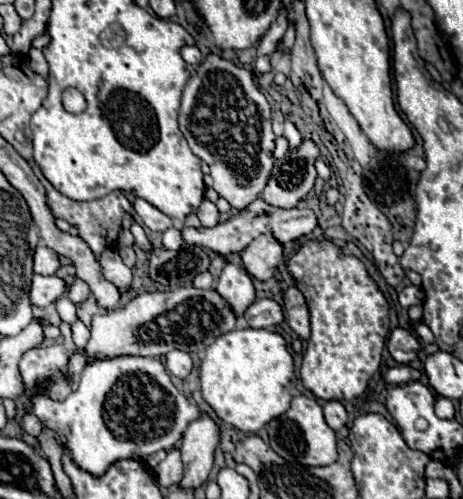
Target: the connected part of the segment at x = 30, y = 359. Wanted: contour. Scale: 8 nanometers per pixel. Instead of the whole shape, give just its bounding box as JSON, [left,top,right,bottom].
[20,322,74,388]

